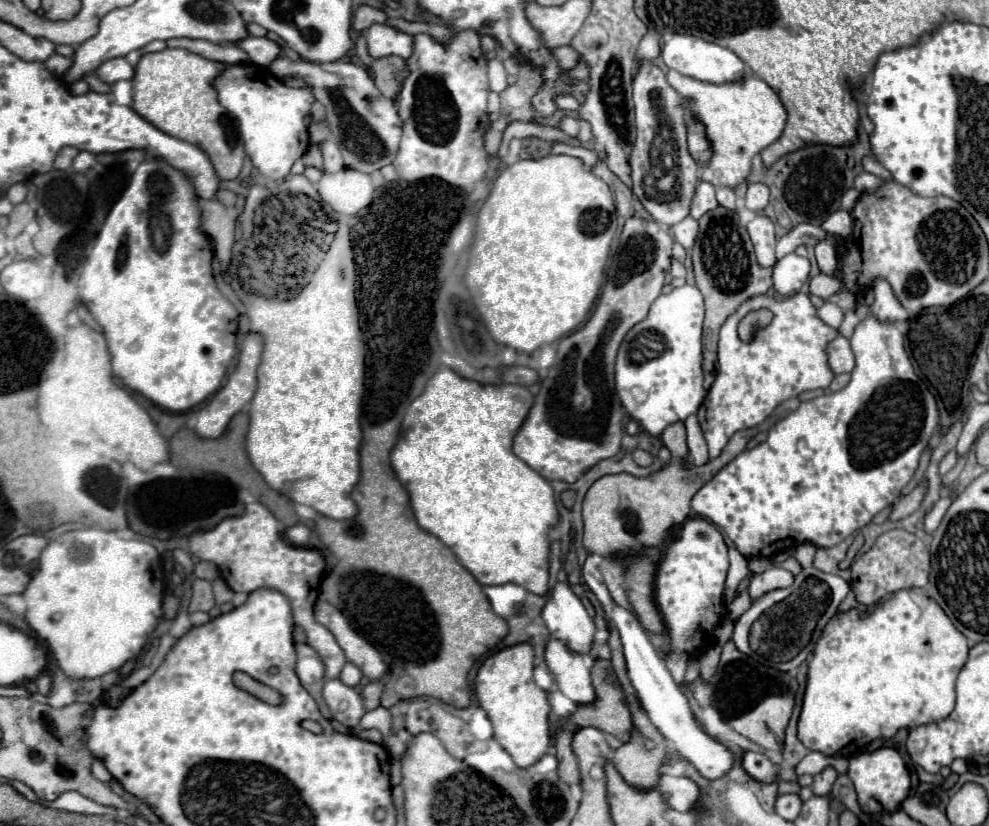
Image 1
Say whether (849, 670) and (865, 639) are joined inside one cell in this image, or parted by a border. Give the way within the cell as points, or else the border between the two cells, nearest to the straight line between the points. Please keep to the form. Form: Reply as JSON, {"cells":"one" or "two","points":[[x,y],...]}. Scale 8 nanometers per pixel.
{"cells":"one","points":[[866,658]]}

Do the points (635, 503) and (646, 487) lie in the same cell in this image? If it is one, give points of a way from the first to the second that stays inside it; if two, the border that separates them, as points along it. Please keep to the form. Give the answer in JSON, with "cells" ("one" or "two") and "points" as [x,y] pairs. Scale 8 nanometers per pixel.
{"cells":"one","points":[[646,499]]}

